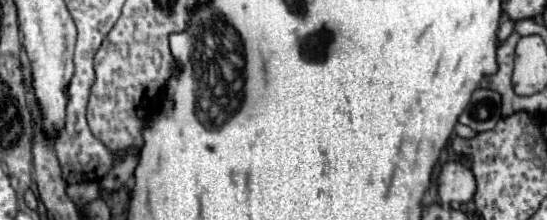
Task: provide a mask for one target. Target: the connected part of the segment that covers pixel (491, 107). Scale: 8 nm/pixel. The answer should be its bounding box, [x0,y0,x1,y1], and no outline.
[458,89,500,133]

